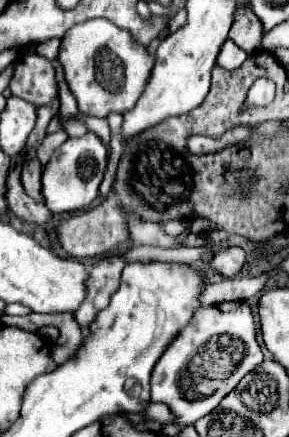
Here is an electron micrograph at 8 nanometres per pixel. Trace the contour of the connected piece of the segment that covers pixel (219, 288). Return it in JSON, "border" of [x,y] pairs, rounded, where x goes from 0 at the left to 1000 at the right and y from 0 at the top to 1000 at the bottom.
{"border":[[[924,629],[744,643],[709,657],[696,689],[702,689],[702,698],[772,693],[772,689],[841,689],[841,684],[862,684],[882,670],[896,670],[917,657],[917,643],[924,643]]]}

